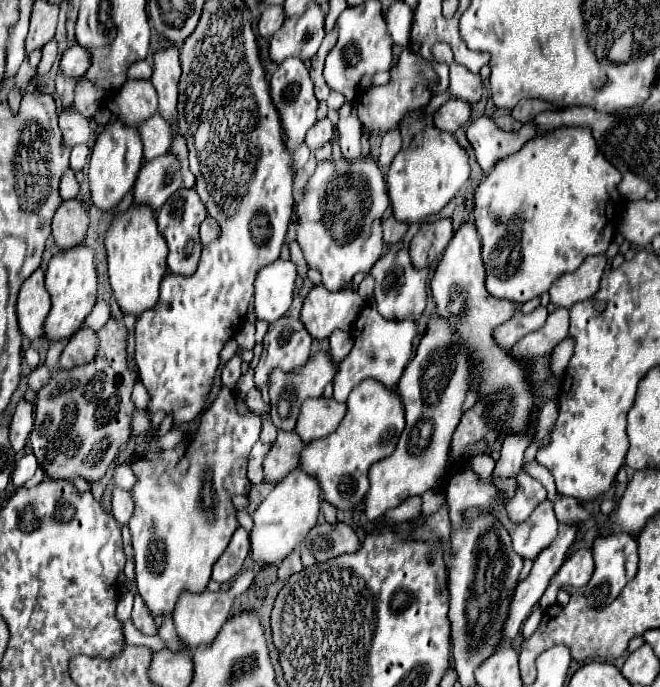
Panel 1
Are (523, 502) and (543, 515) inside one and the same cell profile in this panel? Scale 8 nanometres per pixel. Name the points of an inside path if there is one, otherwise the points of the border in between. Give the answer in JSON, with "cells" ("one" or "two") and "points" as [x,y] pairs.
{"cells":"two","points":[[506,505],[509,519],[515,524],[521,524],[528,520],[533,511],[543,501],[547,500]]}

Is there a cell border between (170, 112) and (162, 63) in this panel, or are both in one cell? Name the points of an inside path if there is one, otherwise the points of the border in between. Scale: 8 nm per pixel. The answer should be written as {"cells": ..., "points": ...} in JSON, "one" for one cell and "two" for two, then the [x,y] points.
{"cells":"one","points":[[171,96]]}

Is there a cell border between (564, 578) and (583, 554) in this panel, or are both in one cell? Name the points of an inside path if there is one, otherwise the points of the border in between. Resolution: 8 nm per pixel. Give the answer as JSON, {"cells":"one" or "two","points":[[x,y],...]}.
{"cells":"one","points":[[564,572]]}

